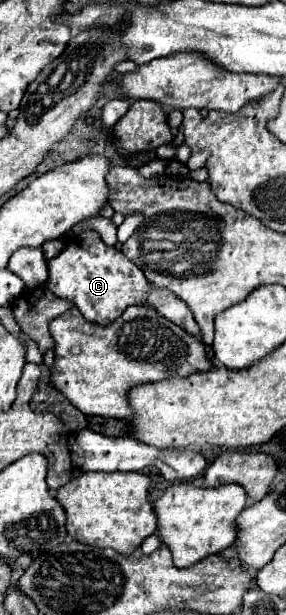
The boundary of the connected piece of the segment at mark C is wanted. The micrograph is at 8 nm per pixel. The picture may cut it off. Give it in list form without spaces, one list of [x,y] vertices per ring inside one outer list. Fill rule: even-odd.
[[[86,230],[80,236],[76,236],[56,258],[48,262],[48,270],[50,276],[46,288],[52,294],[72,302],[90,322],[110,324],[110,320],[116,320],[126,310],[126,306],[150,304],[164,318],[172,320],[192,336],[200,338],[200,328],[192,320],[192,312],[188,310],[188,306],[172,292],[160,292],[160,288],[152,288],[144,278],[142,270],[138,270],[136,264],[132,264],[120,250],[116,250],[114,246],[106,246],[100,234],[94,230]]]

